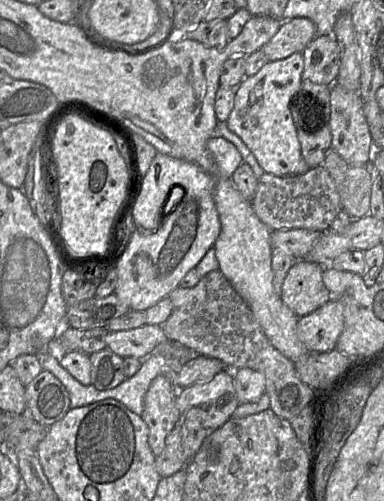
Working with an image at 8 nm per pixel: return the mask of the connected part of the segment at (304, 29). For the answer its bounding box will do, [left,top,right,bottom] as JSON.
[261,18,315,61]

